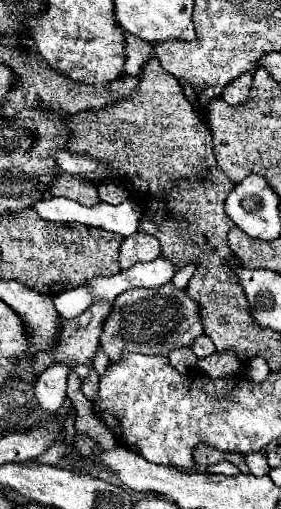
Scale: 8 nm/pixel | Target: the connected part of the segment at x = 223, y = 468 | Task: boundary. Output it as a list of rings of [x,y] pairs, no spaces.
[[[217,462],[217,464],[211,464],[211,466],[207,466],[207,472],[211,472],[211,474],[225,474],[225,476],[233,476],[233,474],[239,474],[239,468],[235,466],[235,464],[231,464],[231,462]]]

